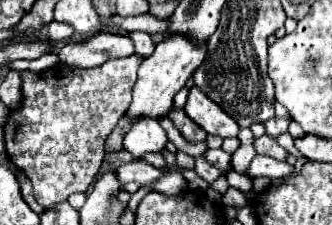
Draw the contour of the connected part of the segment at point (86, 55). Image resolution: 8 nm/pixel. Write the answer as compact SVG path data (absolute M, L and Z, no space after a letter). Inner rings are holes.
M97 32L85 42L69 42L61 48L59 58L69 66L99 66L113 58L125 58L133 54L133 42L129 36L115 36L109 32Z

